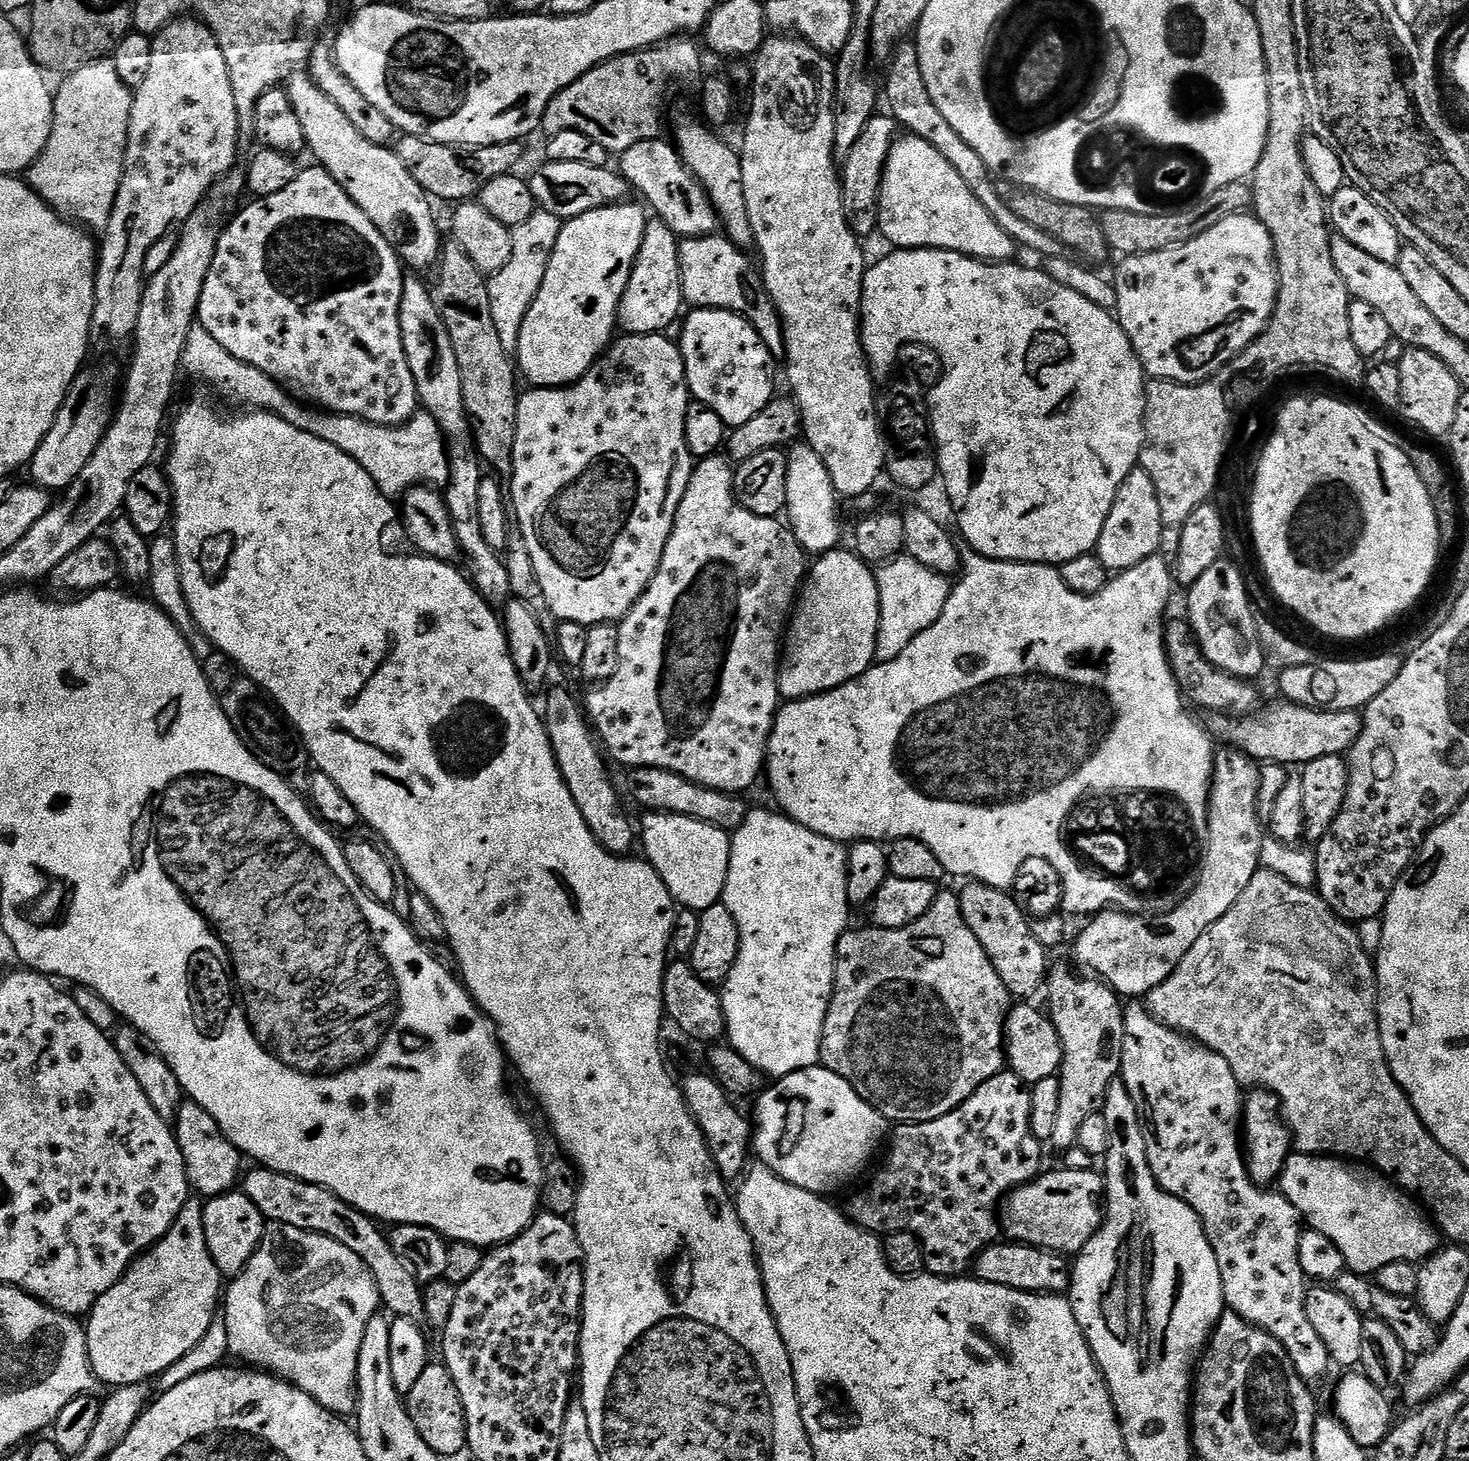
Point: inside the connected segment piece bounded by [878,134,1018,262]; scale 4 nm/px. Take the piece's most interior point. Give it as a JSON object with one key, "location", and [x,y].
{"location":[923,204]}

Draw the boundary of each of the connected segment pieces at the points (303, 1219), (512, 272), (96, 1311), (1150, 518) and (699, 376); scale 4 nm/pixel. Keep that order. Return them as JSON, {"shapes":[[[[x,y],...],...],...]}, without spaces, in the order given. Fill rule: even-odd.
{"shapes":[[[[256,1166],[253,1169],[253,1172],[243,1173],[242,1191],[250,1198],[250,1202],[254,1202],[254,1206],[258,1206],[265,1221],[322,1234],[326,1238],[342,1242],[342,1246],[350,1246],[350,1250],[354,1250],[354,1254],[358,1254],[358,1258],[362,1258],[362,1262],[366,1262],[366,1266],[371,1270],[378,1286],[381,1305],[385,1309],[389,1308],[393,1317],[417,1322],[424,1320],[423,1287],[412,1269],[392,1249],[391,1239],[377,1221],[362,1210],[350,1206],[350,1202],[338,1198],[338,1194],[323,1188],[321,1184],[311,1184],[290,1174],[276,1172],[273,1168]]],[[[532,212],[530,218],[522,222],[522,226],[512,229],[510,260],[506,262],[506,266],[487,277],[490,314],[494,314],[494,327],[498,329],[498,339],[509,354],[515,353],[522,322],[542,286],[542,278],[546,276],[546,266],[550,262],[550,254],[554,252],[554,242],[558,240],[561,223],[557,216],[549,212]]],[[[190,1198],[182,1206],[178,1218],[174,1218],[174,1226],[162,1237],[157,1244],[153,1244],[143,1256],[136,1257],[132,1262],[131,1268],[124,1273],[124,1277],[102,1298],[98,1298],[96,1305],[92,1307],[91,1312],[86,1317],[86,1331],[88,1333],[88,1360],[92,1363],[92,1372],[96,1375],[97,1381],[101,1385],[112,1384],[108,1386],[119,1386],[122,1384],[142,1384],[151,1381],[151,1376],[156,1376],[159,1372],[164,1372],[167,1368],[172,1368],[187,1352],[192,1352],[204,1340],[204,1335],[212,1328],[212,1319],[217,1319],[218,1305],[222,1300],[222,1277],[214,1258],[210,1254],[210,1246],[206,1246],[206,1230],[204,1229],[204,1204],[199,1199]]],[[[1136,467],[1118,486],[1118,498],[1106,514],[1106,526],[1096,543],[1094,555],[1108,568],[1109,573],[1119,574],[1146,562],[1146,558],[1157,555],[1162,542],[1162,506],[1158,506],[1158,490],[1154,490],[1154,481],[1142,467]]],[[[698,308],[689,313],[679,325],[678,343],[691,399],[710,406],[729,429],[746,426],[774,398],[774,357],[746,318],[717,308]]]]}

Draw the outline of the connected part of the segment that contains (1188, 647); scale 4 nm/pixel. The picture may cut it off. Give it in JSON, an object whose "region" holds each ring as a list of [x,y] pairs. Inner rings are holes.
{"region":[[[1187,623],[1167,625],[1164,633],[1164,651],[1168,653],[1168,665],[1180,687],[1180,693],[1189,705],[1197,704],[1208,712],[1221,712],[1222,715],[1232,718],[1247,716],[1257,707],[1255,683],[1215,668],[1205,659]]]}

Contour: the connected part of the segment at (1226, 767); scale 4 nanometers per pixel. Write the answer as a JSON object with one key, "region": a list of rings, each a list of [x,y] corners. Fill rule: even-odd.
{"region":[[[1244,752],[1215,753],[1212,761],[1212,786],[1208,790],[1208,845],[1204,848],[1204,869],[1199,869],[1192,892],[1168,912],[1149,918],[1134,916],[1128,910],[1096,913],[1075,937],[1076,960],[1082,967],[1092,967],[1121,998],[1144,998],[1153,992],[1190,954],[1190,946],[1242,898],[1250,878],[1261,871],[1260,855],[1265,829],[1258,818],[1260,769],[1257,761]]]}

